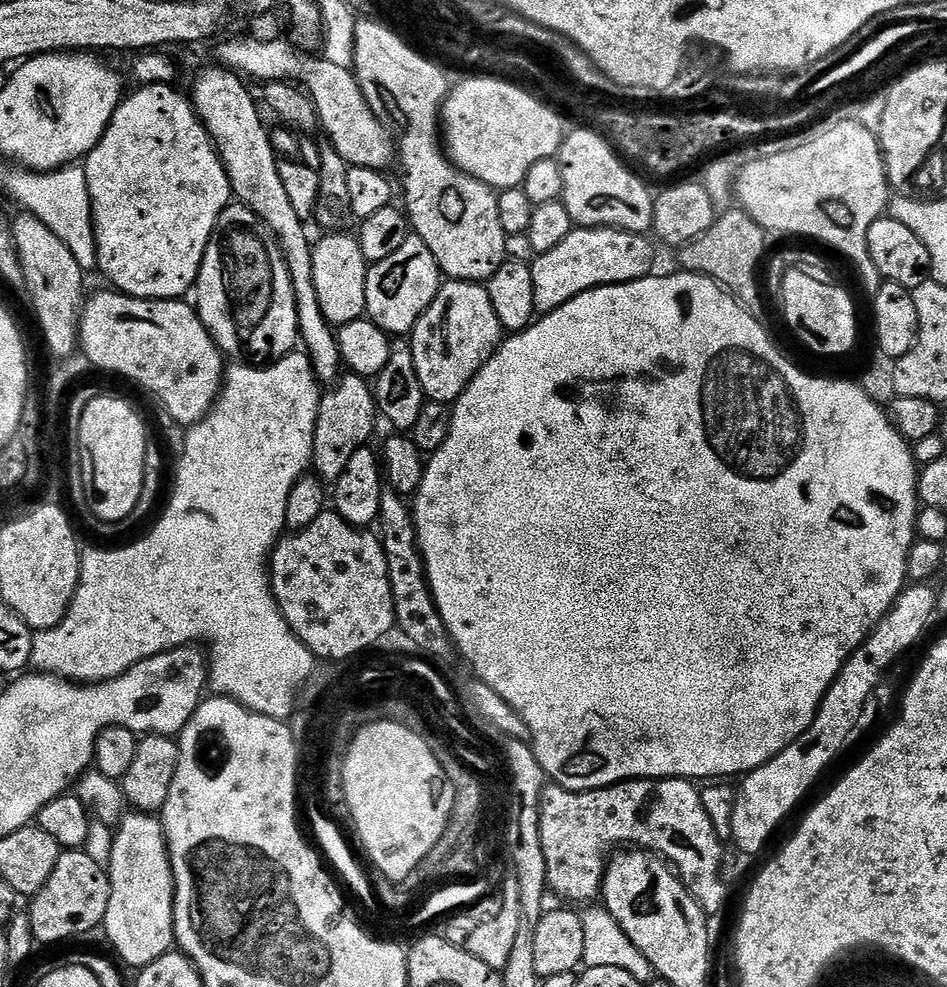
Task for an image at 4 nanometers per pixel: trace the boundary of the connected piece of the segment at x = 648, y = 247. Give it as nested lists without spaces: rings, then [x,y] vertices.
[[[579,226],[573,227],[570,234],[566,234],[566,238],[562,238],[562,242],[558,242],[558,246],[554,246],[554,250],[546,250],[546,254],[536,256],[531,261],[532,265],[532,277],[534,278],[534,306],[536,307],[537,313],[547,314],[558,310],[566,302],[570,302],[574,298],[578,298],[582,294],[586,294],[590,290],[595,288],[605,288],[611,284],[629,284],[635,280],[641,280],[643,276],[649,275],[653,271],[652,268],[652,244],[653,241],[649,239],[647,235],[638,232],[627,232],[621,228],[582,228]]]

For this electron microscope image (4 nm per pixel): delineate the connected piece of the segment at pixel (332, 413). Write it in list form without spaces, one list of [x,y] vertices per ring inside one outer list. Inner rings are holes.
[[[341,375],[320,397],[318,422],[314,430],[311,467],[315,475],[325,482],[334,482],[346,470],[351,456],[369,443],[376,428],[378,413],[374,388],[365,377]]]

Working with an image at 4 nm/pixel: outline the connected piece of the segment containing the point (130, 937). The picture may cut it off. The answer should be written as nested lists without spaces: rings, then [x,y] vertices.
[[[156,838],[156,840],[113,839],[112,863],[107,865],[106,871],[112,887],[110,906],[106,910],[103,922],[108,935],[108,944],[111,947],[116,947],[117,954],[133,970],[150,966],[150,962],[162,958],[162,954],[173,951],[176,943],[176,935],[174,934],[174,888],[172,886],[172,867],[168,857],[168,843],[162,838]]]

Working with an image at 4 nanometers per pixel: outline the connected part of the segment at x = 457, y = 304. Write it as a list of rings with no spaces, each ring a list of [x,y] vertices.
[[[445,279],[434,302],[430,302],[422,318],[418,318],[412,328],[410,343],[414,354],[414,370],[418,370],[418,382],[422,382],[425,397],[434,402],[455,405],[466,386],[470,386],[470,382],[478,374],[478,370],[486,366],[486,362],[500,349],[502,343],[498,314],[494,314],[494,305],[490,302],[487,287],[475,280]]]

